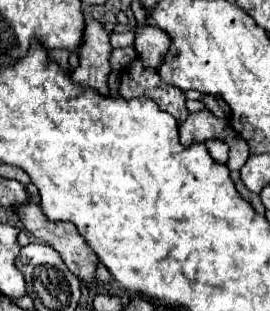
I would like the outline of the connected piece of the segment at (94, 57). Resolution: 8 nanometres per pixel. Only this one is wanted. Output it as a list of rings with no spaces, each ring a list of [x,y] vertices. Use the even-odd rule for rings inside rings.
[[[85,18],[85,36],[81,40],[79,54],[79,66],[73,70],[71,78],[77,84],[91,86],[99,90],[101,94],[107,94],[107,76],[111,72],[109,68],[109,56],[111,56],[111,44],[109,34],[103,28],[101,22],[95,18]]]

